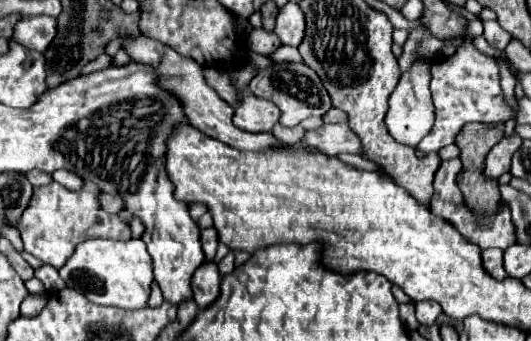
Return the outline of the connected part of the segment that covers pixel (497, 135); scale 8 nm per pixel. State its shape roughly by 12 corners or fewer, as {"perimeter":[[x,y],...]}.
{"perimeter":[[470,123],[456,137],[458,177],[468,207],[496,211],[498,181],[484,159],[504,137],[504,123]]}

